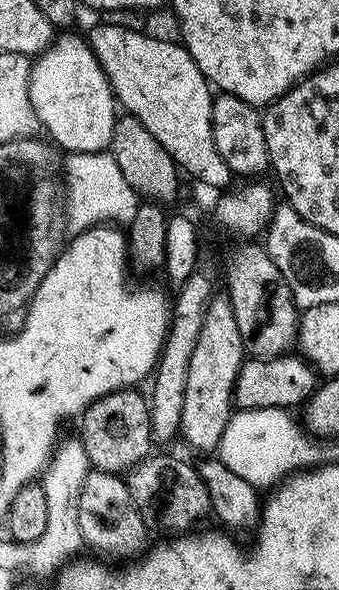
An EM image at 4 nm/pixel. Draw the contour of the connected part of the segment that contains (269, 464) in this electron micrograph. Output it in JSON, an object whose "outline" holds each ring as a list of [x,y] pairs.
{"outline":[[[237,409],[228,419],[222,432],[222,440],[218,447],[220,461],[225,462],[234,472],[238,472],[242,480],[257,488],[275,487],[293,472],[319,463],[321,443],[309,437],[302,429],[301,423],[297,419],[295,422],[288,414],[291,413],[287,409]]]}

